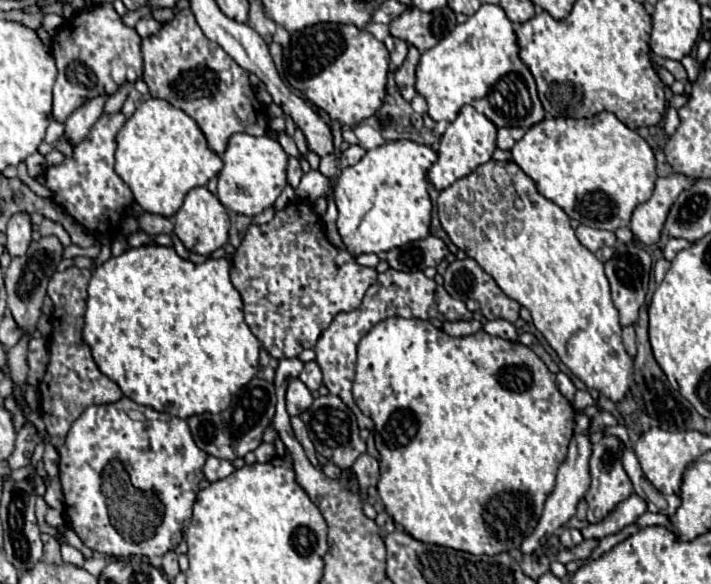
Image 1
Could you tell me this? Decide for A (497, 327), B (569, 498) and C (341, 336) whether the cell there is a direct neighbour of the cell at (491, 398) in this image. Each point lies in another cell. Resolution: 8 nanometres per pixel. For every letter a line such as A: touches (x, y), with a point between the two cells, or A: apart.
A: touches (499, 336)
B: touches (551, 492)
C: touches (356, 359)

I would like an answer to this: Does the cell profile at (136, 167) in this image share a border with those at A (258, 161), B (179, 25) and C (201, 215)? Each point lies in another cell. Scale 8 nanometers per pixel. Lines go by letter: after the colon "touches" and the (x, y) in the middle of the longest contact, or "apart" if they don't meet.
A: touches (222, 166)
B: touches (192, 118)
C: touches (185, 196)

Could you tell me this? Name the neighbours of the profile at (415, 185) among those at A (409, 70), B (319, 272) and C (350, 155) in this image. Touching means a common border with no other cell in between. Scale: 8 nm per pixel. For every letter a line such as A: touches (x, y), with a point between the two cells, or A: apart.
A: apart
B: touches (349, 252)
C: touches (355, 163)

